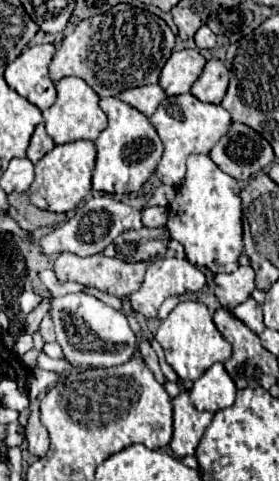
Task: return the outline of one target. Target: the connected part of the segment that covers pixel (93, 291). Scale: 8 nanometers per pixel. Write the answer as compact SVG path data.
M85 287L84 293L95 296L96 298L103 301L105 304L115 308L116 310L123 312L121 308L121 300L115 296L109 295L107 293L101 292L100 290L93 287Z

